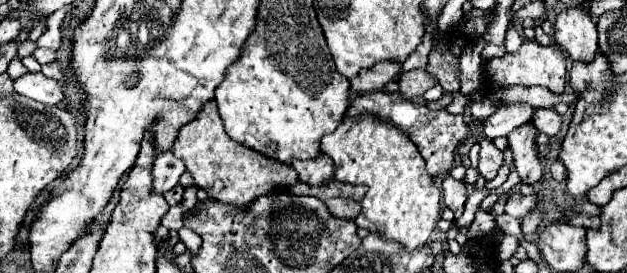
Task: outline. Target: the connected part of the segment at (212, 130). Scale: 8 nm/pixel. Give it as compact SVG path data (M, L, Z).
M214 101L206 103L198 111L196 119L182 125L170 151L186 163L186 169L192 173L196 185L206 189L210 199L232 203L238 207L244 207L258 195L278 189L278 185L286 187L296 183L298 179L296 171L290 165L278 163L246 145L238 145L238 141L230 141L230 137L226 137L226 131L222 129L222 119Z

